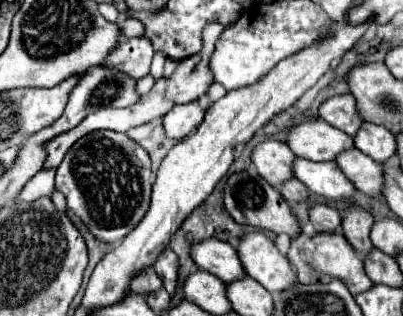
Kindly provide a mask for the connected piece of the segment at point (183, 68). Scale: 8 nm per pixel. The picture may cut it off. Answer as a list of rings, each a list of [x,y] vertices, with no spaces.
[[[208,24],[202,32],[202,50],[196,52],[194,56],[188,56],[184,58],[178,68],[174,70],[174,74],[170,78],[162,78],[154,84],[154,88],[142,96],[136,104],[132,106],[126,106],[126,108],[98,108],[98,112],[92,112],[90,116],[86,116],[76,128],[72,128],[70,132],[64,132],[64,136],[56,136],[52,138],[48,144],[46,144],[46,150],[48,150],[48,160],[44,164],[44,168],[56,168],[64,154],[70,150],[70,146],[80,140],[82,136],[90,134],[90,132],[96,132],[96,130],[114,130],[114,132],[128,132],[130,128],[134,126],[140,126],[140,124],[146,124],[146,122],[152,122],[156,118],[162,118],[172,106],[176,104],[186,104],[186,102],[192,102],[192,100],[198,100],[210,86],[212,82],[212,72],[208,68],[208,62],[210,62],[210,54],[214,52],[214,42],[218,40],[218,36],[222,34],[222,24]]]

